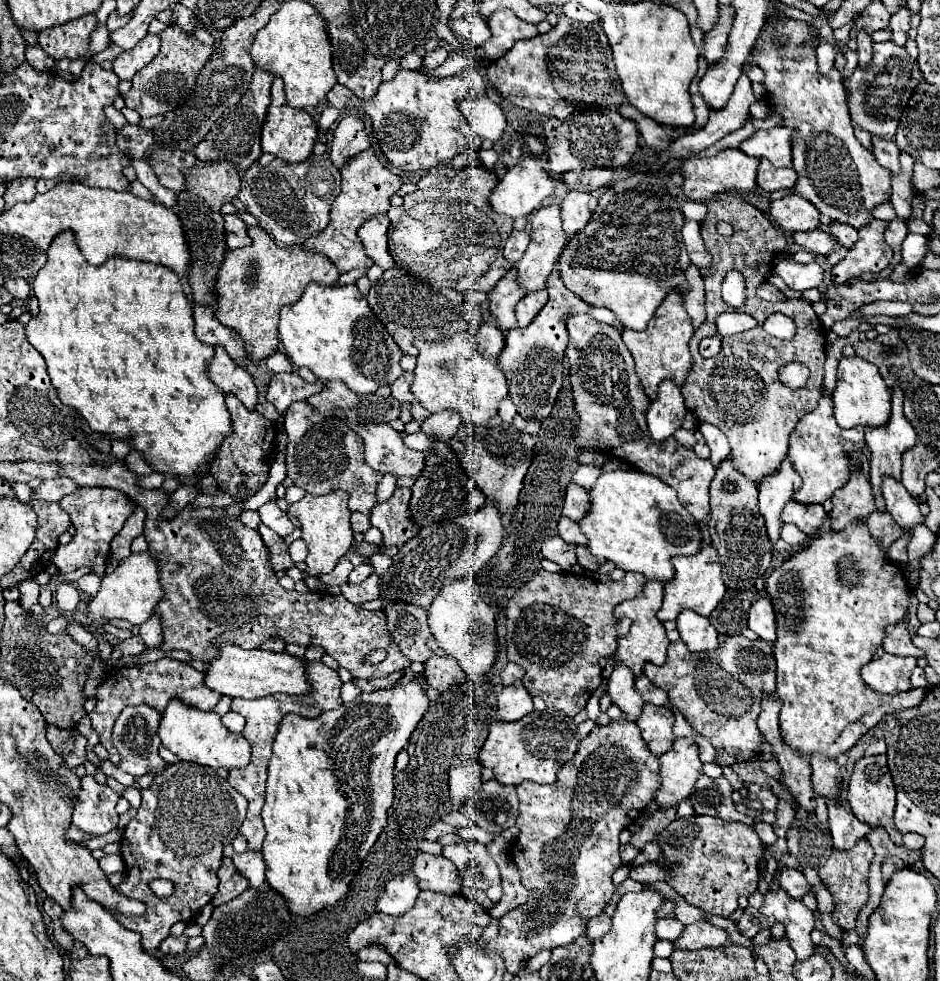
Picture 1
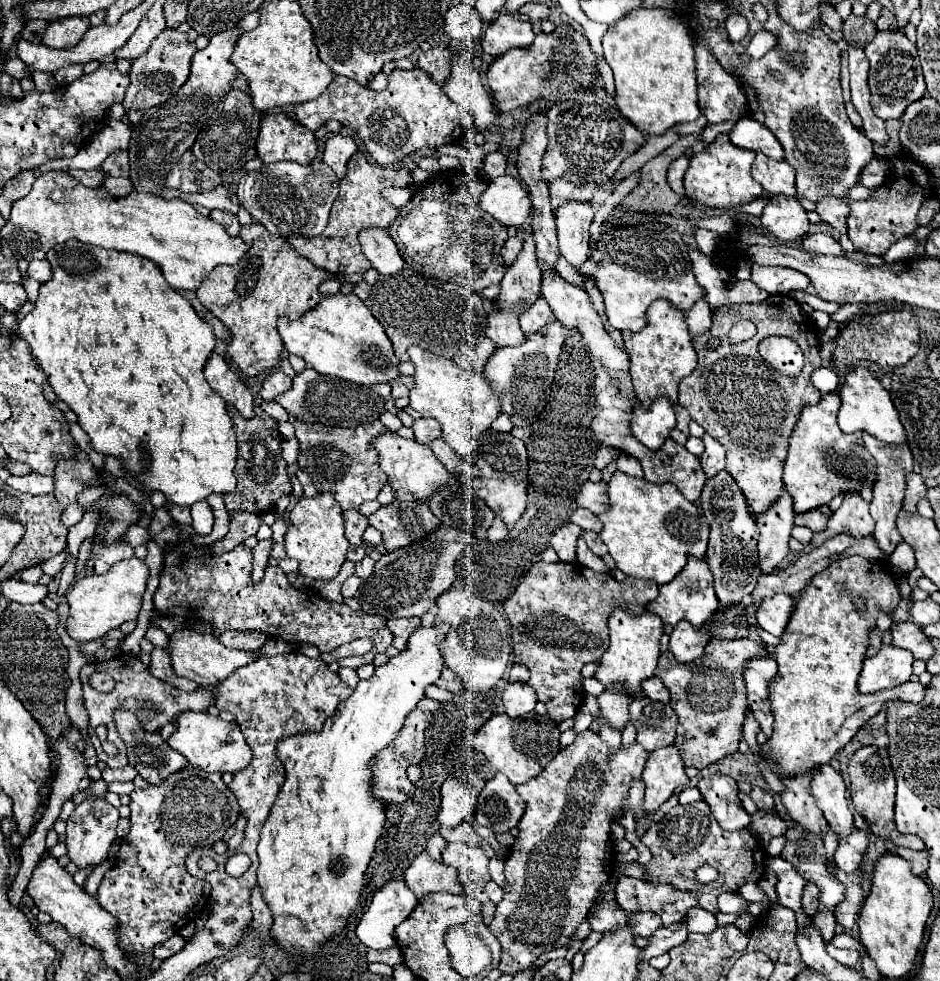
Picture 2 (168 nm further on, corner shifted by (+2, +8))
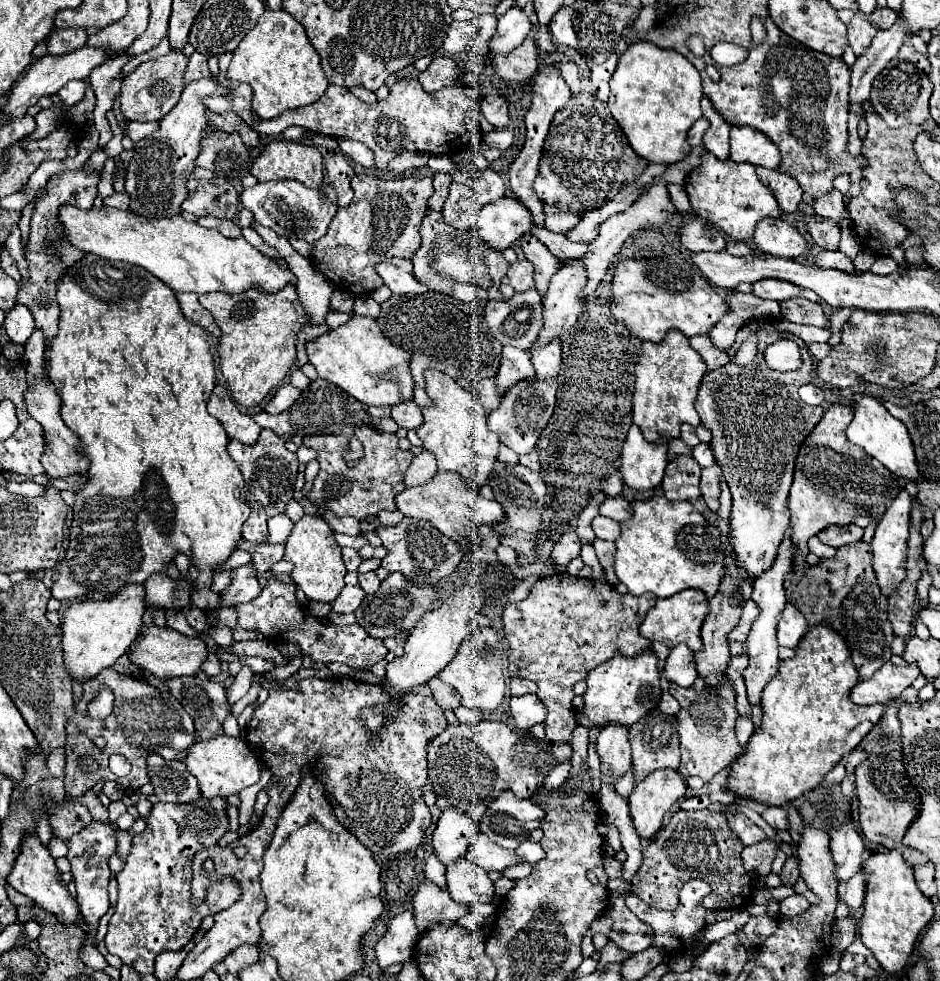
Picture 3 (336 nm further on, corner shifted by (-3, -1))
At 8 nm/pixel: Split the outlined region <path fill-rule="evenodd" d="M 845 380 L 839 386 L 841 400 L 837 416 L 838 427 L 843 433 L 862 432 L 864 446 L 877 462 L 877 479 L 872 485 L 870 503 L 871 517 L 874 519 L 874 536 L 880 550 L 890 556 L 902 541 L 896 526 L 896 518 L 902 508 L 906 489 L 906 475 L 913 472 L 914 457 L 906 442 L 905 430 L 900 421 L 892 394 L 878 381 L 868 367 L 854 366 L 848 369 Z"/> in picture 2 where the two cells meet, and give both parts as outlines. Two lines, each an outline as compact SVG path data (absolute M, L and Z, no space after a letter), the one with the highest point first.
M854 366L848 369L845 380L839 386L841 400L837 416L838 427L843 433L867 432L884 443L900 444L906 442L905 430L900 421L892 394L878 381L868 367Z
M862 432L864 446L877 462L877 479L872 485L872 496L870 503L871 517L874 519L874 536L879 544L880 550L890 556L897 544L902 541L896 526L896 518L902 508L904 492L906 489L906 475L913 472L914 457L907 442L895 444L884 443L873 437L873 435Z

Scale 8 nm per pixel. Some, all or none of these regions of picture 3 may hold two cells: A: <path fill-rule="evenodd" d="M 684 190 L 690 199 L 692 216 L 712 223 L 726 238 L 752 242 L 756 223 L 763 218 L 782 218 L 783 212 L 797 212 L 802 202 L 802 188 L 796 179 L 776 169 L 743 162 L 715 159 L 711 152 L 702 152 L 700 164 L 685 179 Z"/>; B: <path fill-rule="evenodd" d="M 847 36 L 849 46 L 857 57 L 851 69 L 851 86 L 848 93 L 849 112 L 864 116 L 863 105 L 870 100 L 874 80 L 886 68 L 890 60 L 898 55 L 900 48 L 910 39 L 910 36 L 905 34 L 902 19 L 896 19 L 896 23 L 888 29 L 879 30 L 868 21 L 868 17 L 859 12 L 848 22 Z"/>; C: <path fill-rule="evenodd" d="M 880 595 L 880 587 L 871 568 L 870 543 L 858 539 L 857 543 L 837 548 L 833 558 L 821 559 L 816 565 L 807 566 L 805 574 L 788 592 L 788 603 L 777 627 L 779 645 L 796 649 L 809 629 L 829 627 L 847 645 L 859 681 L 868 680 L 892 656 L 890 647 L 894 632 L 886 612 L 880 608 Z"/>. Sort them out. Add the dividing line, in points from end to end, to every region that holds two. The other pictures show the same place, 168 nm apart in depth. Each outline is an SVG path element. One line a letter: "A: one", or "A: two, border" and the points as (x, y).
A: two, border (756, 166), (755, 173), (757, 177), (770, 190), (773, 198), (783, 211)
B: two, border (877, 29), (865, 51), (857, 57)
C: two, border (788, 602), (805, 618), (809, 628)

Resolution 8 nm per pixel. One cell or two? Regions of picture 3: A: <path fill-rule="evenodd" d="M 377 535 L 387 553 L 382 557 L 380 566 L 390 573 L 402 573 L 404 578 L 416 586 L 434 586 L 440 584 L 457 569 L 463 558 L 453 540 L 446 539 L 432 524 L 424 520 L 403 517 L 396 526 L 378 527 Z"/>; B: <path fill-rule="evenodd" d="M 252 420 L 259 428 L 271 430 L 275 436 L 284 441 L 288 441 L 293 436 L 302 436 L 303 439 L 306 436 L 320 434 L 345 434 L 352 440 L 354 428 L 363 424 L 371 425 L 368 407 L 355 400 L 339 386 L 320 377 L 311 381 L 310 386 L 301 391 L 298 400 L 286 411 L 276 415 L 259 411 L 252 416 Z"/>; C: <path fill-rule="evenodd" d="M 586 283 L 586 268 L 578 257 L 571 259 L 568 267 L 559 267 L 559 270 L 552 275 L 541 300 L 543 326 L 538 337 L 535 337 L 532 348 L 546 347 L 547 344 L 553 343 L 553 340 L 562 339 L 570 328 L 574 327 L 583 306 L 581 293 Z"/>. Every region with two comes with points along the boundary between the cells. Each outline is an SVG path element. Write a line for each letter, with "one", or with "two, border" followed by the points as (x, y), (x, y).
A: one
B: one
C: one

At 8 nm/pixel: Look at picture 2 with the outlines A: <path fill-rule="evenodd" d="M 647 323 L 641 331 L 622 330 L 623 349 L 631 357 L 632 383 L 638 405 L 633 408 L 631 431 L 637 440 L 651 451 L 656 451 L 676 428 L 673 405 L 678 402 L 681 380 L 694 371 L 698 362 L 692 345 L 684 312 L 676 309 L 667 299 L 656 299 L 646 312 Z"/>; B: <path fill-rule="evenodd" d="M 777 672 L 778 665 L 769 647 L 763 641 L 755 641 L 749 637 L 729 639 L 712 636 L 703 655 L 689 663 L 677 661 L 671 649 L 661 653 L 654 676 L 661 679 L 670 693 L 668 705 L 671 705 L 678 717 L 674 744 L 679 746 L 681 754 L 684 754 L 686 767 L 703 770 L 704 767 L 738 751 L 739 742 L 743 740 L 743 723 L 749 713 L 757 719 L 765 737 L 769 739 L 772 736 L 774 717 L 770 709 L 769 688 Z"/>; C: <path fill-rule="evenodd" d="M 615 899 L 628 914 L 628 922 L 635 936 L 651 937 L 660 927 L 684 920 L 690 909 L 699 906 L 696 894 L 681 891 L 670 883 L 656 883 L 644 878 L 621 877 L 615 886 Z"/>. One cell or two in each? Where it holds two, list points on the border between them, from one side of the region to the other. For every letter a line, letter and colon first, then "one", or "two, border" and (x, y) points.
A: two, border (674, 403), (666, 396), (659, 396), (647, 407), (640, 403), (638, 404)
B: two, border (770, 655), (751, 658), (746, 663), (743, 671), (749, 712)
C: two, border (627, 913), (651, 911), (659, 917), (662, 926)

